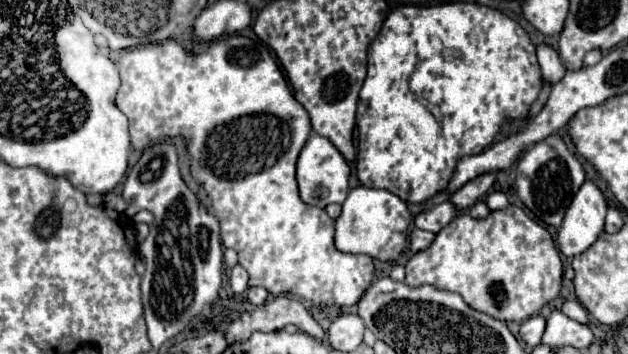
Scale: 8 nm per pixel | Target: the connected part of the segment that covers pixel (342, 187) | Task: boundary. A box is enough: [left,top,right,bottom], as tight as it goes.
[296,133,350,209]

